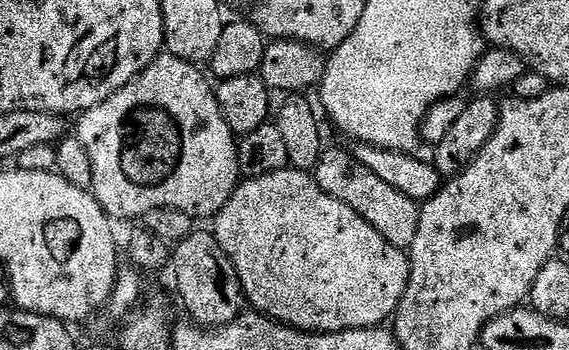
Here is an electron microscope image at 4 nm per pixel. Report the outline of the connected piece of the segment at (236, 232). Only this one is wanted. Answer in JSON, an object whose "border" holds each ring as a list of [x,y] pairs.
{"border":[[[277,171],[246,179],[238,188],[236,185],[227,203],[211,220],[212,243],[227,264],[229,259],[250,306],[257,311],[254,313],[284,327],[314,334],[377,328],[385,319],[386,323],[396,313],[405,292],[406,257],[400,251],[390,250],[348,207],[313,187],[306,173]]]}

